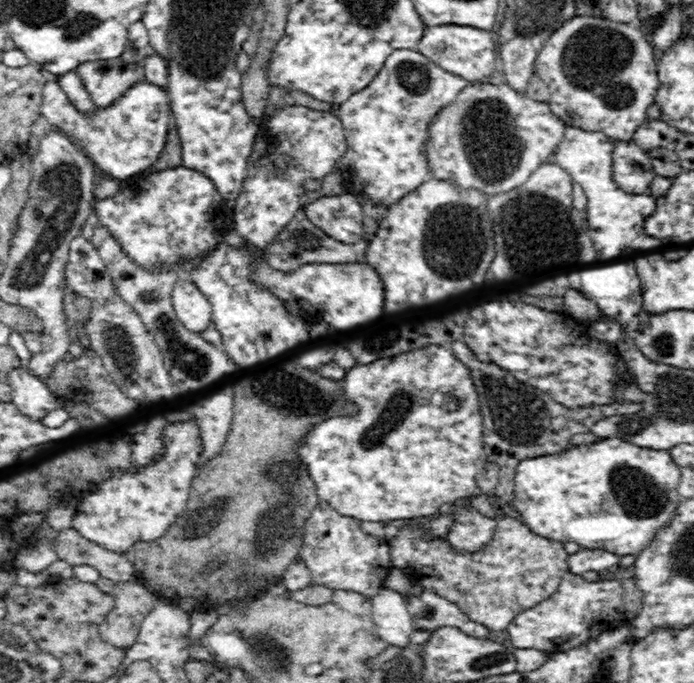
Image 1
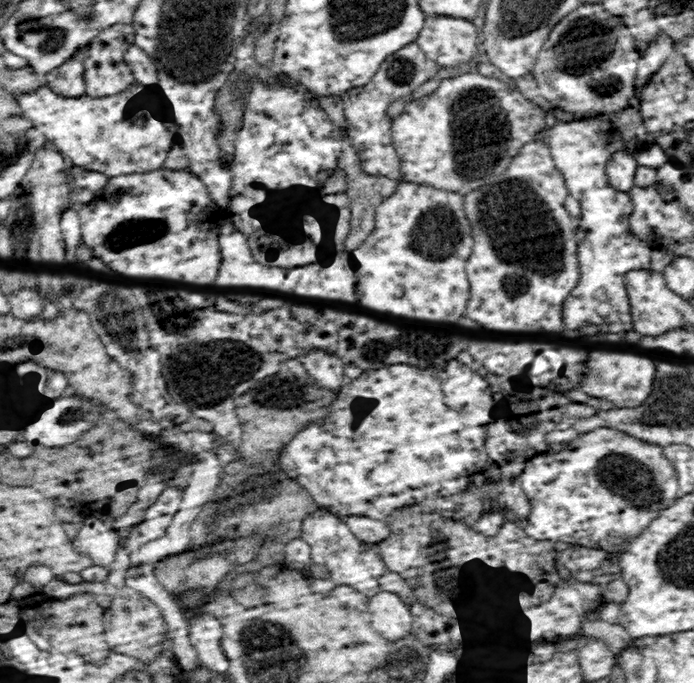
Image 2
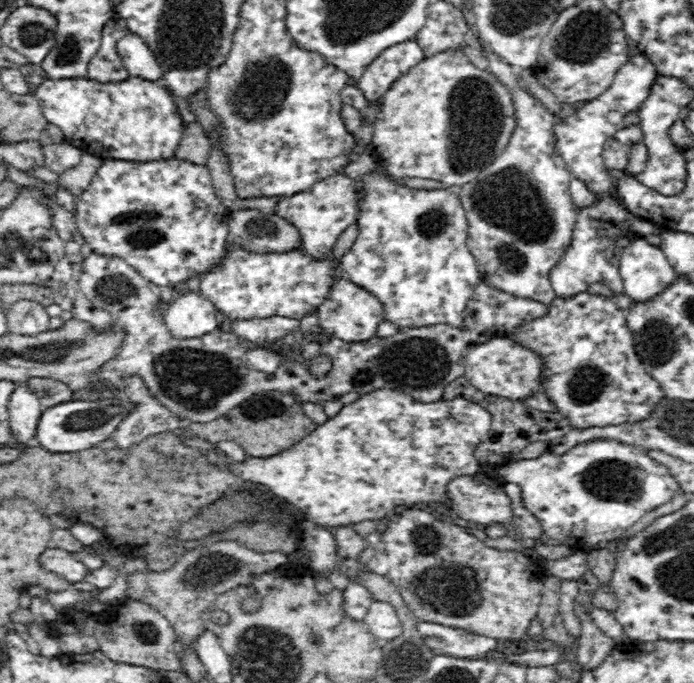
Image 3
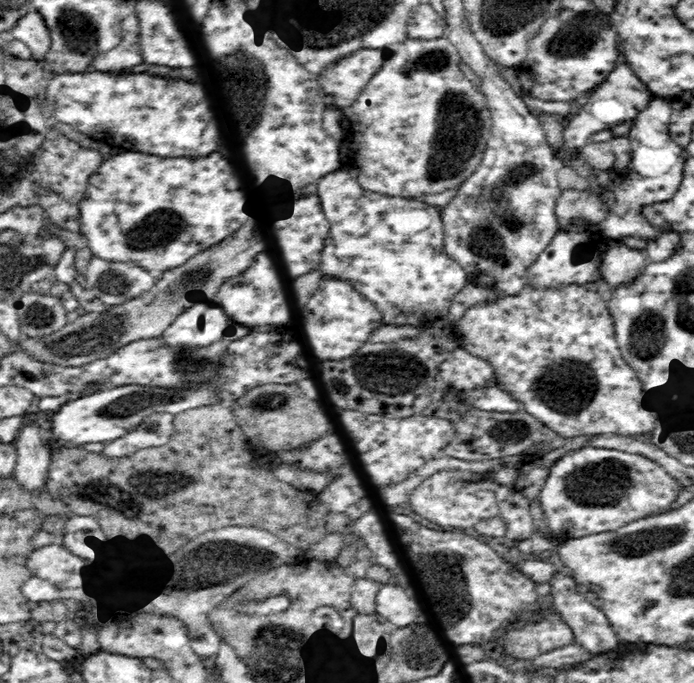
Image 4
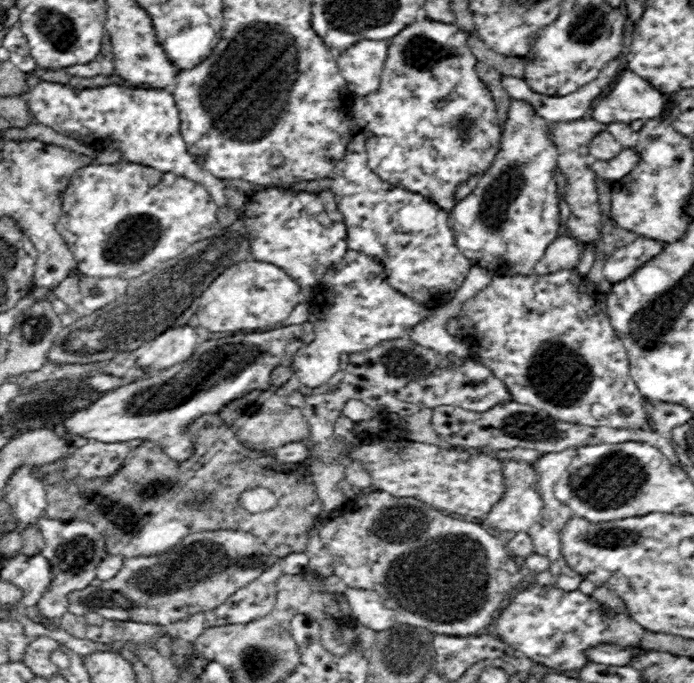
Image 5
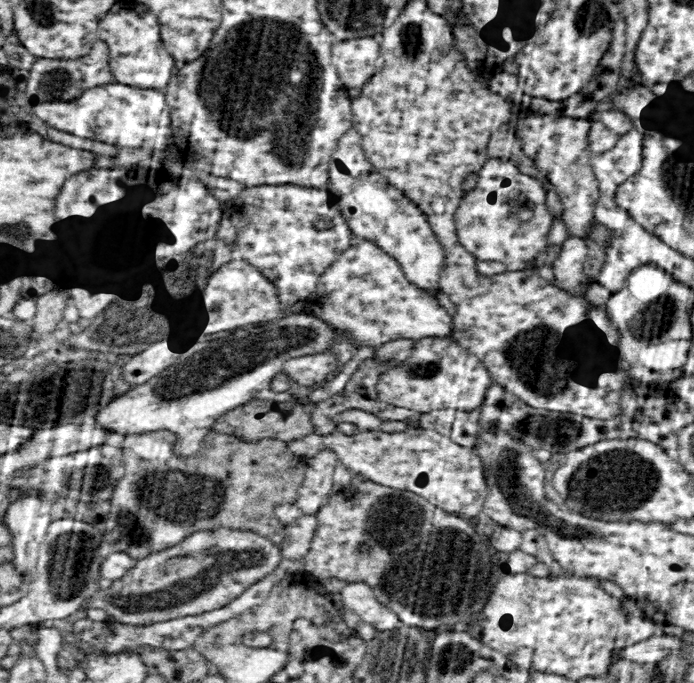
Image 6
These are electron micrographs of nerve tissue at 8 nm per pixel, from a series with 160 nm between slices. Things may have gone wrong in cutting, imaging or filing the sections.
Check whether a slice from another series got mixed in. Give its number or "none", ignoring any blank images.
none

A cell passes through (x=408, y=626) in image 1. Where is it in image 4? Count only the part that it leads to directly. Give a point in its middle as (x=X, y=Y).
(x=391, y=602)

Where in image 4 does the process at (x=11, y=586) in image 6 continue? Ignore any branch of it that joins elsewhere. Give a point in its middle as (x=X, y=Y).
(x=65, y=570)

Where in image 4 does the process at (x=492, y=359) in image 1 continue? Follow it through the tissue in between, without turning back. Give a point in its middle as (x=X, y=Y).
(x=464, y=372)

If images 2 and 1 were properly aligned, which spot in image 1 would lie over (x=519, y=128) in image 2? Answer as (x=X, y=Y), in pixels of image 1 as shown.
(x=526, y=136)

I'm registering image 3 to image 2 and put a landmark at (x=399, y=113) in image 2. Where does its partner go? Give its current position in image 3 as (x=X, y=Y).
(x=400, y=103)

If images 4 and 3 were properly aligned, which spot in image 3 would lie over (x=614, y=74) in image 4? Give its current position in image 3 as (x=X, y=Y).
(x=623, y=70)

